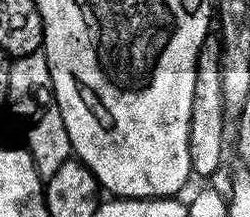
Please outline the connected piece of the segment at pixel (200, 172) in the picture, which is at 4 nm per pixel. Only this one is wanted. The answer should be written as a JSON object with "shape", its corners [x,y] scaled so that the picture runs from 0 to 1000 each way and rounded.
{"shape":[[[836,161],[792,235],[776,346],[776,461],[760,470],[760,770],[792,820],[848,816],[896,742],[896,539],[904,507],[888,456],[888,327],[880,175]]]}

